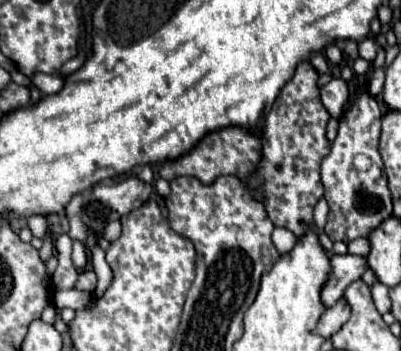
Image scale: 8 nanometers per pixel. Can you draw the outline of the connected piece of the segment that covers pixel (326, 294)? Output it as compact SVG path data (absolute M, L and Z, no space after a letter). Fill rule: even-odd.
M332 255L332 277L322 289L322 301L326 307L332 307L346 291L352 281L358 281L366 271L366 257L360 255Z

